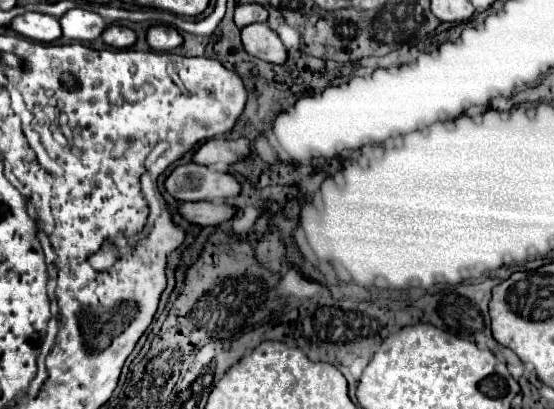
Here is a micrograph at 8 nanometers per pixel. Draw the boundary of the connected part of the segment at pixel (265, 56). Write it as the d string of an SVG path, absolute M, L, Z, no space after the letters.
M264 22L242 28L242 44L250 56L264 62L284 64L288 60L288 50L284 48L280 36Z

